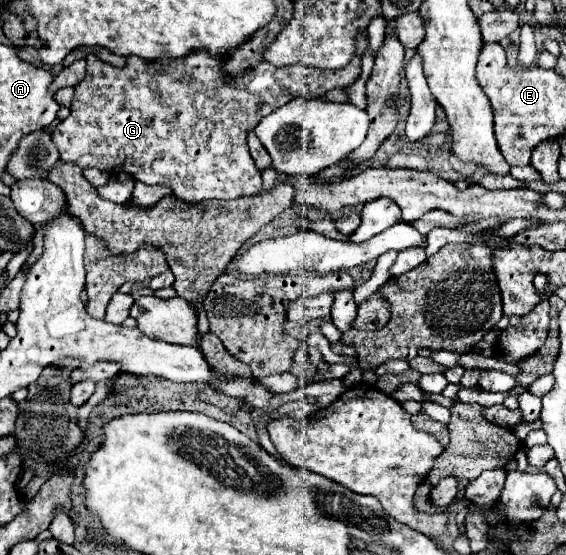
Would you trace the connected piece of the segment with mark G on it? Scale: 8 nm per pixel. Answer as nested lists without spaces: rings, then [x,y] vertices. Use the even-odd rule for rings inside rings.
[[[366,34],[358,36],[358,54],[354,56],[352,64],[348,64],[348,68],[342,68],[342,70],[336,70],[336,72],[324,72],[320,68],[308,68],[306,64],[294,64],[294,66],[284,66],[284,68],[276,68],[272,64],[268,64],[268,60],[262,60],[256,68],[248,70],[248,72],[242,72],[240,76],[234,76],[230,78],[226,74],[226,58],[224,56],[212,56],[210,52],[206,50],[194,50],[190,54],[186,54],[184,58],[174,58],[174,60],[154,60],[154,62],[148,62],[148,60],[142,60],[138,56],[126,56],[126,64],[124,68],[116,68],[112,64],[104,64],[104,60],[100,60],[98,56],[90,54],[86,60],[88,60],[88,68],[86,68],[86,76],[84,80],[78,82],[76,90],[74,90],[74,98],[72,98],[72,112],[66,120],[62,120],[56,128],[54,128],[54,142],[60,150],[60,158],[64,162],[72,162],[80,168],[96,168],[96,170],[102,170],[102,172],[108,172],[108,174],[118,174],[118,172],[126,172],[130,174],[134,180],[144,180],[144,184],[162,184],[162,186],[168,186],[172,188],[174,196],[178,196],[180,200],[186,200],[186,202],[202,202],[202,200],[208,200],[208,198],[218,198],[218,200],[232,200],[232,198],[240,198],[240,196],[252,196],[252,194],[258,194],[262,190],[262,172],[256,168],[256,164],[252,164],[252,156],[248,152],[248,146],[246,146],[246,134],[248,130],[256,128],[256,124],[260,122],[262,116],[274,112],[278,106],[284,106],[286,102],[302,96],[302,98],[318,98],[322,94],[326,94],[328,90],[334,90],[334,88],[344,88],[348,84],[352,84],[358,74],[360,74],[360,56],[364,54],[366,50],[366,44],[368,44],[368,38]]]

